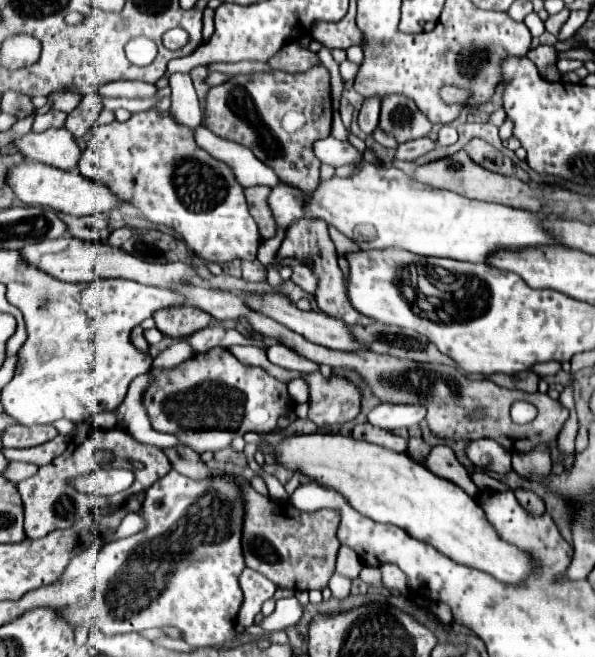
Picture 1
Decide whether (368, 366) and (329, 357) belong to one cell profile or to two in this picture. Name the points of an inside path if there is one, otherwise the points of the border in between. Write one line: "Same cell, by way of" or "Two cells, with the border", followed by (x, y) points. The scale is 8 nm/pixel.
Same cell, by way of (349, 360)

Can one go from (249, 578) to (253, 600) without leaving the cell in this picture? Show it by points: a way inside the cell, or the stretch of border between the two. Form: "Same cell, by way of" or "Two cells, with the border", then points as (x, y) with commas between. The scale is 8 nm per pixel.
Same cell, by way of (252, 589)

